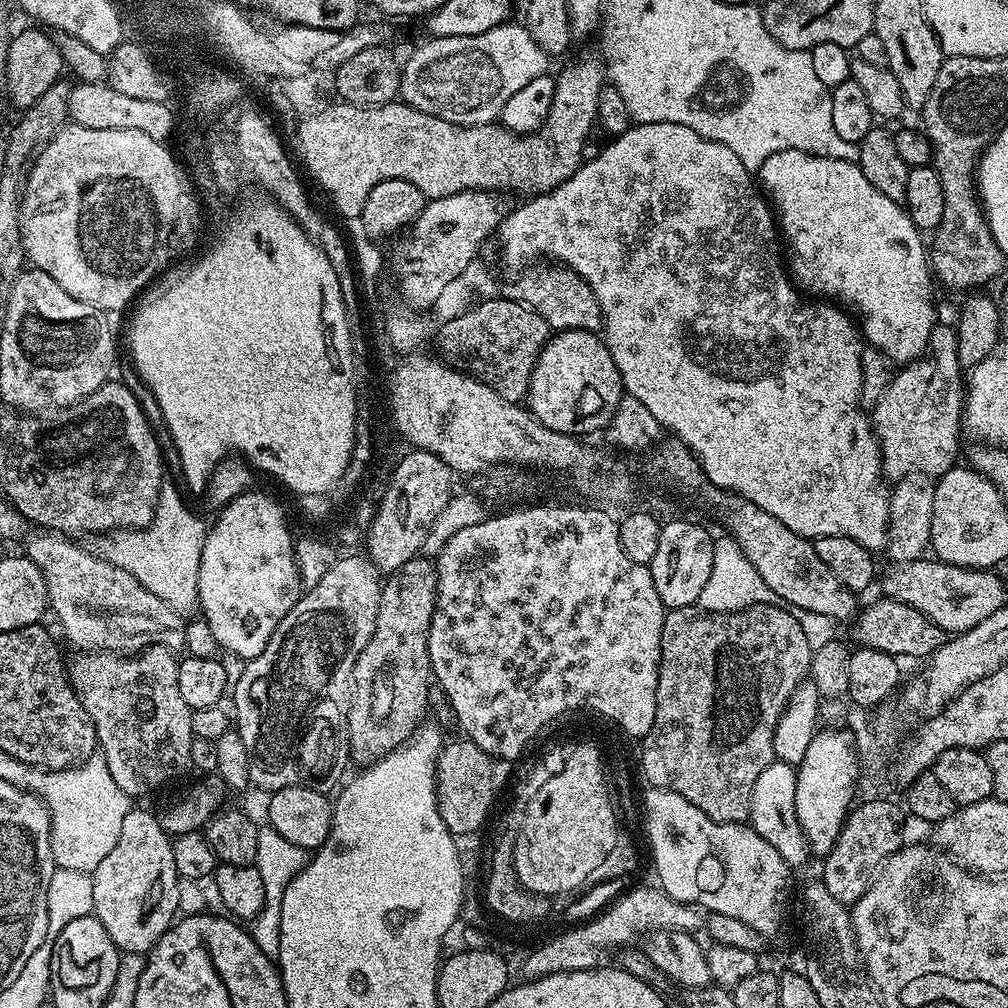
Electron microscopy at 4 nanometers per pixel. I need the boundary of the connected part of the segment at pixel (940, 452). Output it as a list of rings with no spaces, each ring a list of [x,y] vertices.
[[[937,323],[933,328],[930,338],[928,339],[927,353],[918,360],[913,360],[911,364],[901,367],[899,371],[892,377],[892,381],[886,386],[886,390],[882,394],[882,398],[878,398],[878,402],[874,405],[870,412],[870,423],[880,441],[880,463],[882,472],[889,481],[904,480],[907,476],[927,476],[929,478],[939,478],[948,472],[957,463],[956,451],[960,448],[960,440],[962,441],[962,365],[958,358],[958,337],[956,329],[951,323]]]

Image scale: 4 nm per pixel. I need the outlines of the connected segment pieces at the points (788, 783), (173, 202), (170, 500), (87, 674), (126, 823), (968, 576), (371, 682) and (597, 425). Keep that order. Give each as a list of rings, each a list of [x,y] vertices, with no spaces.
[[[773,760],[762,774],[758,774],[758,782],[754,782],[754,798],[750,798],[750,814],[748,820],[750,827],[793,869],[800,868],[807,860],[810,860],[806,834],[802,834],[802,826],[798,826],[798,810],[794,806],[794,794],[796,793],[796,768],[784,761]]]
[[[69,123],[68,128],[61,127],[56,137],[31,161],[24,182],[24,197],[20,200],[20,233],[27,263],[39,272],[50,274],[66,294],[74,294],[82,302],[99,308],[105,314],[113,314],[119,308],[131,305],[167,269],[177,263],[176,256],[184,256],[196,244],[196,235],[200,232],[200,210],[202,200],[193,185],[189,174],[181,161],[172,157],[167,143],[149,138],[142,130],[90,130],[86,126]]]
[[[165,482],[160,487],[152,521],[145,528],[121,528],[101,535],[98,552],[114,566],[126,570],[126,574],[134,574],[150,594],[158,594],[158,598],[162,598],[162,602],[169,604],[175,612],[192,614],[200,606],[198,570],[205,535],[206,524],[188,509],[187,502],[180,497],[172,482]]]
[[[146,648],[143,652],[135,654],[121,654],[119,652],[101,652],[99,650],[84,650],[76,656],[72,661],[68,660],[66,671],[68,680],[72,684],[72,689],[76,692],[76,697],[82,702],[82,706],[86,710],[86,714],[90,714],[90,718],[94,722],[94,730],[96,731],[96,743],[98,745],[99,755],[103,756],[106,766],[110,770],[110,778],[114,778],[114,782],[118,782],[120,789],[125,792],[128,797],[137,798],[137,796],[148,796],[151,792],[156,792],[159,788],[164,788],[167,784],[172,784],[188,767],[192,764],[192,744],[194,745],[194,737],[192,735],[192,714],[193,709],[186,706],[186,702],[182,699],[182,694],[178,690],[178,660],[169,649]]]
[[[132,806],[129,812],[123,819],[122,830],[118,833],[118,842],[115,843],[114,848],[110,850],[110,854],[106,858],[102,858],[102,862],[98,863],[95,870],[91,872],[92,881],[94,882],[94,906],[92,911],[97,920],[102,922],[102,926],[106,926],[106,934],[110,934],[110,938],[116,943],[117,948],[121,953],[125,952],[139,952],[147,954],[151,952],[152,948],[158,942],[158,938],[162,938],[162,934],[166,934],[166,930],[172,927],[174,921],[178,916],[178,886],[181,879],[176,874],[176,867],[174,866],[174,850],[172,849],[173,837],[168,834],[167,830],[160,824],[160,816],[155,812],[147,812],[144,808]]]
[[[935,558],[911,560],[909,564],[898,564],[884,580],[883,595],[906,606],[914,606],[931,624],[943,628],[945,633],[955,634],[978,626],[982,618],[990,618],[994,610],[1005,607],[1004,584],[992,570],[959,568]]]
[[[421,554],[414,557],[413,560],[406,562],[398,571],[391,573],[383,581],[380,605],[378,606],[378,618],[374,622],[374,634],[370,638],[370,642],[366,642],[362,654],[358,654],[356,665],[352,671],[352,702],[348,706],[348,747],[353,761],[375,762],[380,757],[385,756],[387,752],[392,752],[395,748],[399,748],[400,745],[408,743],[417,729],[419,729],[416,727],[419,726],[420,719],[423,718],[424,711],[428,708],[428,680],[430,684],[430,677],[432,676],[432,663],[428,653],[428,635],[430,634],[430,622],[432,621],[434,606],[436,605],[436,565],[429,557],[427,560],[426,556]]]
[[[570,330],[556,332],[541,350],[530,378],[526,407],[542,426],[584,438],[587,432],[599,433],[604,429],[625,394],[618,366],[614,366],[614,358],[610,358],[603,339],[595,332]]]

